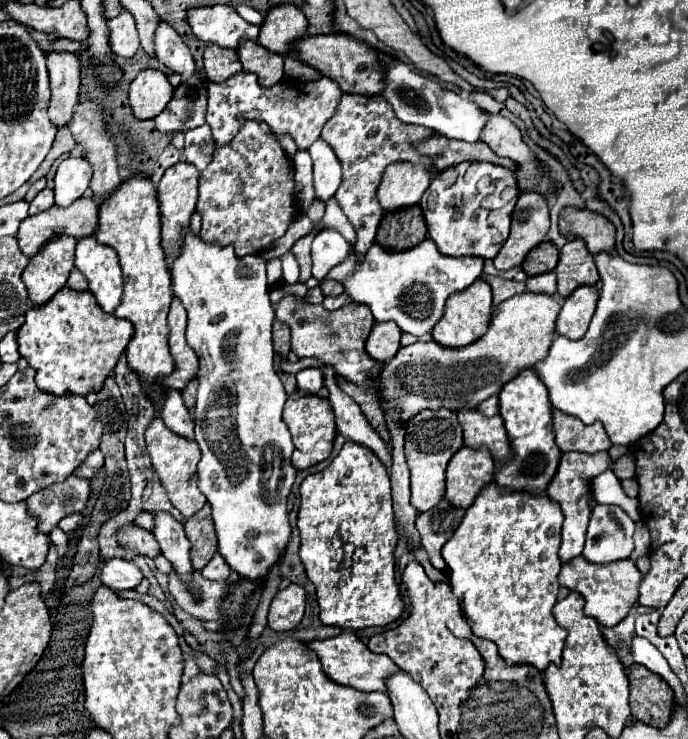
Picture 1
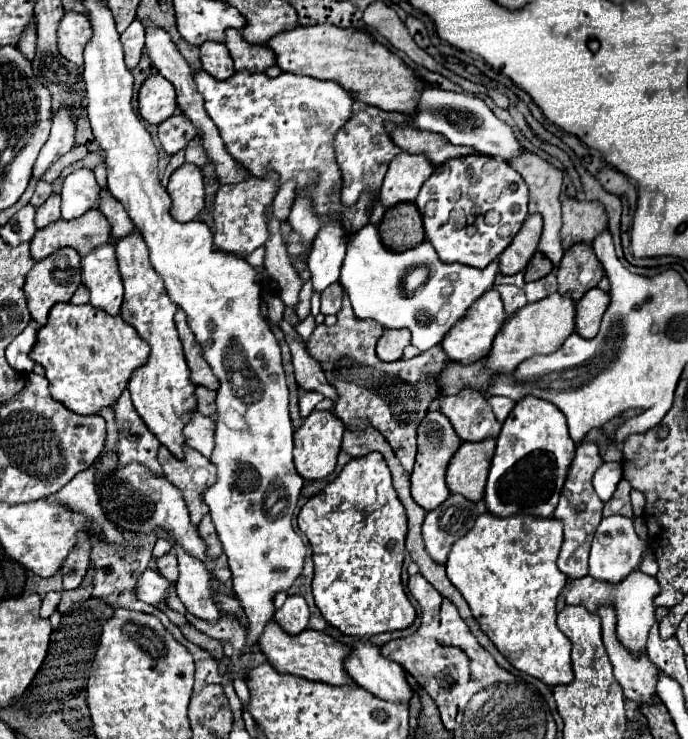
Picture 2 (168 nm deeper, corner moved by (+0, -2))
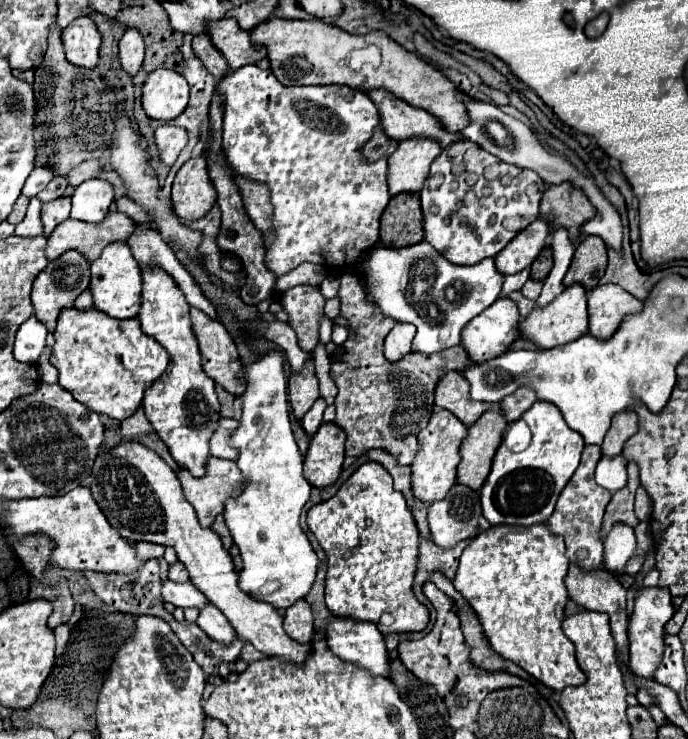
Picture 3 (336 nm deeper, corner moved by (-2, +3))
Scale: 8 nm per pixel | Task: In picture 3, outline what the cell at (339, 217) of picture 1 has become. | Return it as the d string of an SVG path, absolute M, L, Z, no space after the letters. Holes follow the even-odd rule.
M424 240L400 250L376 244L360 256L358 266L364 272L366 300L376 304L384 316L390 316L396 322L412 322L416 326L412 350L424 354L434 354L460 344L462 328L500 296L504 280L504 276L496 270L494 258L482 260L474 266L458 266L448 262L440 252L436 252L436 248L432 248L432 244ZM420 260L430 260L434 266L434 280L432 284L428 282L428 288L416 286L414 282L414 272ZM456 280L464 284L464 290L454 288Z

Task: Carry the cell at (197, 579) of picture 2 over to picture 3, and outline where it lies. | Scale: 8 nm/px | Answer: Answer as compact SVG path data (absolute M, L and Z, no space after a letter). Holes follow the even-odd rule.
M210 602L204 608L200 608L200 616L198 616L196 624L210 638L214 638L214 640L218 640L222 644L230 644L234 640L234 636L236 636L234 628L230 628L230 622L224 618L224 614L216 606L212 606Z

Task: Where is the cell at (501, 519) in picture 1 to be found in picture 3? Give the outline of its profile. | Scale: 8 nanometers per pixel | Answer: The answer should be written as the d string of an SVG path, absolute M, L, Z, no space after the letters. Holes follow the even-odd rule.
M548 524L532 526L490 526L482 530L460 556L460 566L454 576L454 588L468 600L468 604L480 616L484 632L492 648L502 656L516 662L536 680L546 684L552 690L564 690L566 686L580 686L586 682L584 672L580 670L574 644L564 636L560 624L564 620L564 606L568 600L564 578L568 574L568 558L564 554L564 538L550 532Z

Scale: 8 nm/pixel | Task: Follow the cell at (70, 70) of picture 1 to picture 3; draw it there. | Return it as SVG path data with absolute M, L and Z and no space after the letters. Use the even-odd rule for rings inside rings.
M50 164L36 166L36 168L30 172L30 176L28 176L28 180L26 180L24 188L22 188L22 194L26 194L28 198L34 198L40 190L46 188L46 184L48 184L54 176L56 176L56 170L54 170Z

